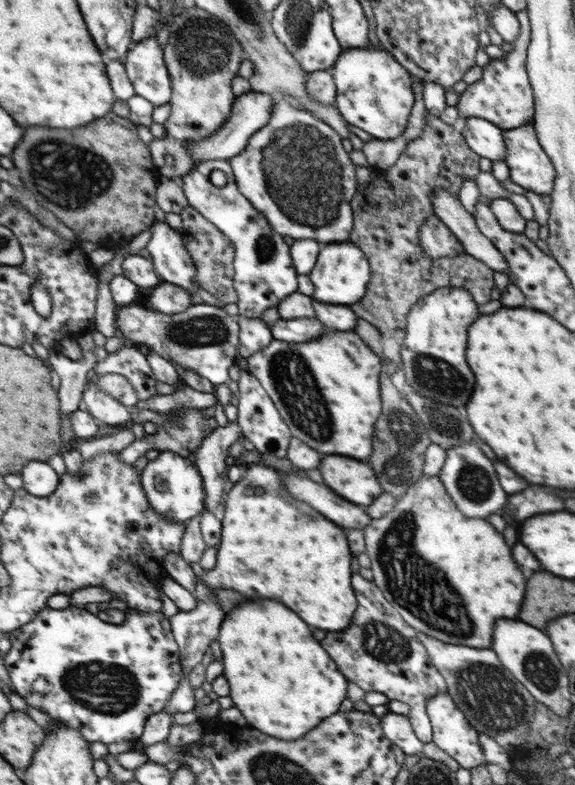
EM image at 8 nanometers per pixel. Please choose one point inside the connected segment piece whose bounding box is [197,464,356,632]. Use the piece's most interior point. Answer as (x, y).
(269, 547)

